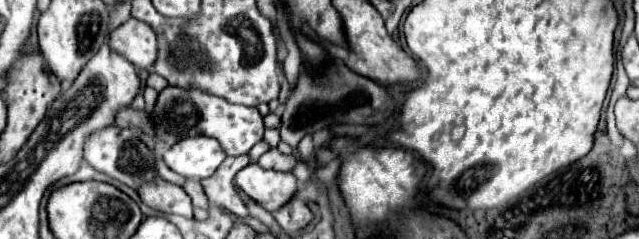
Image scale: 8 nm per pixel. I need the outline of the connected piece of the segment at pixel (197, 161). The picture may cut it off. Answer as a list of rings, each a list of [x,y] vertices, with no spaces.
[[[195,136],[177,142],[165,152],[163,158],[173,172],[191,180],[203,180],[221,166],[227,154],[223,152],[217,140]]]

